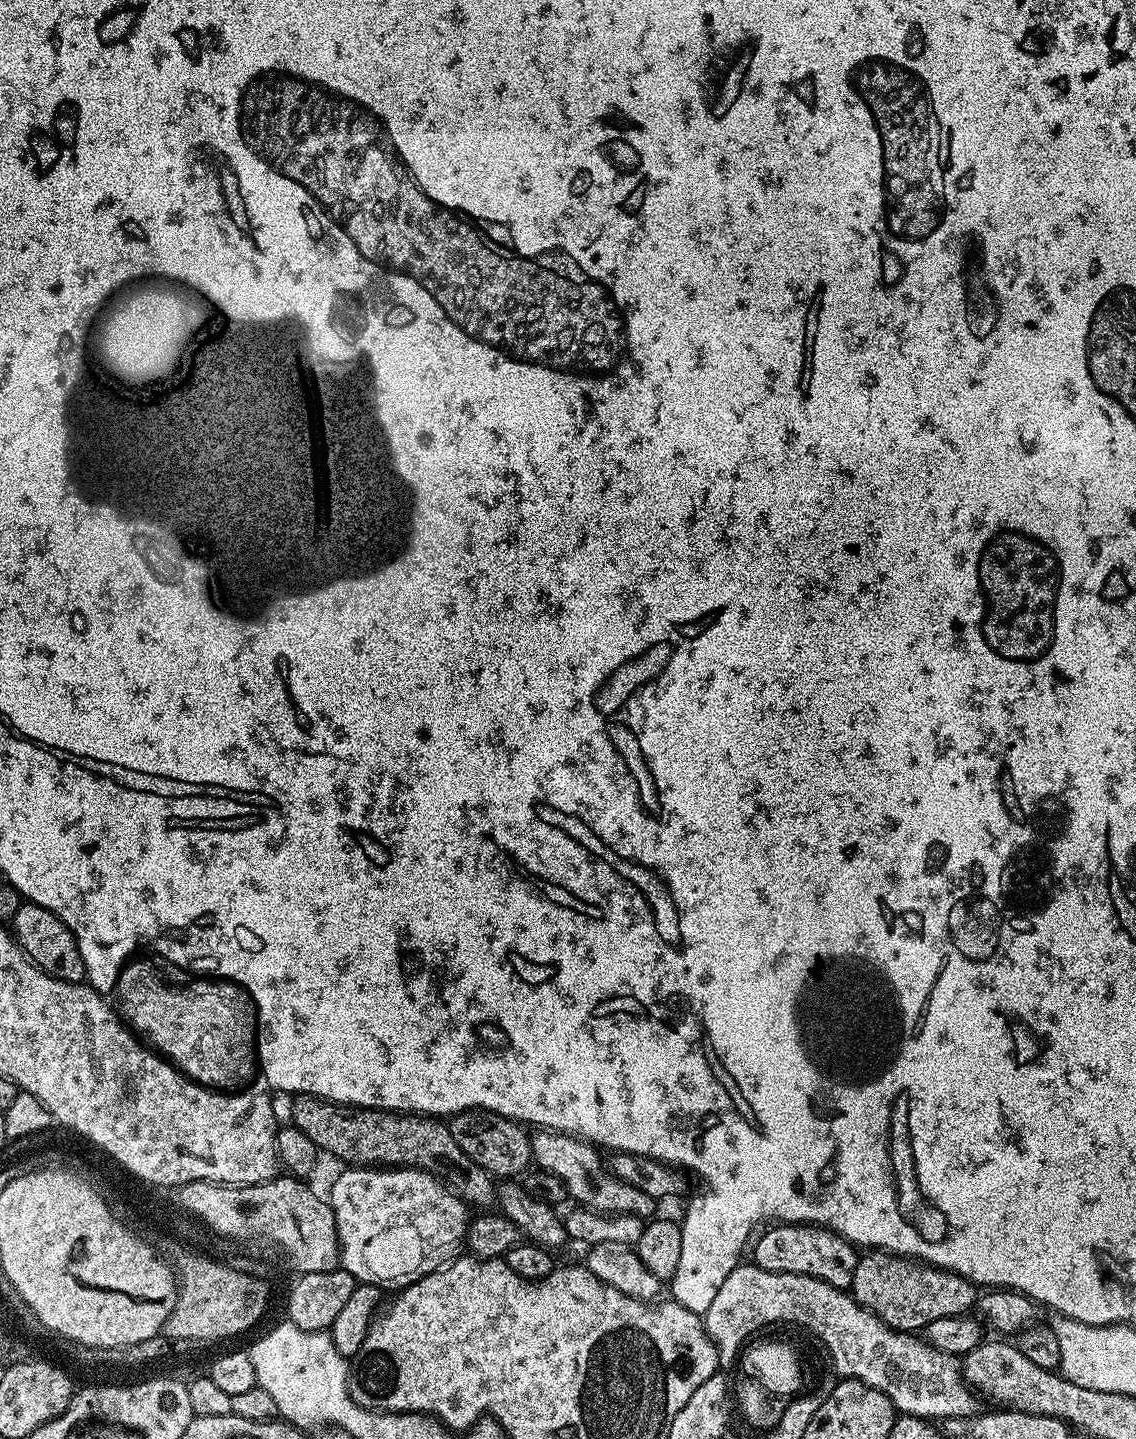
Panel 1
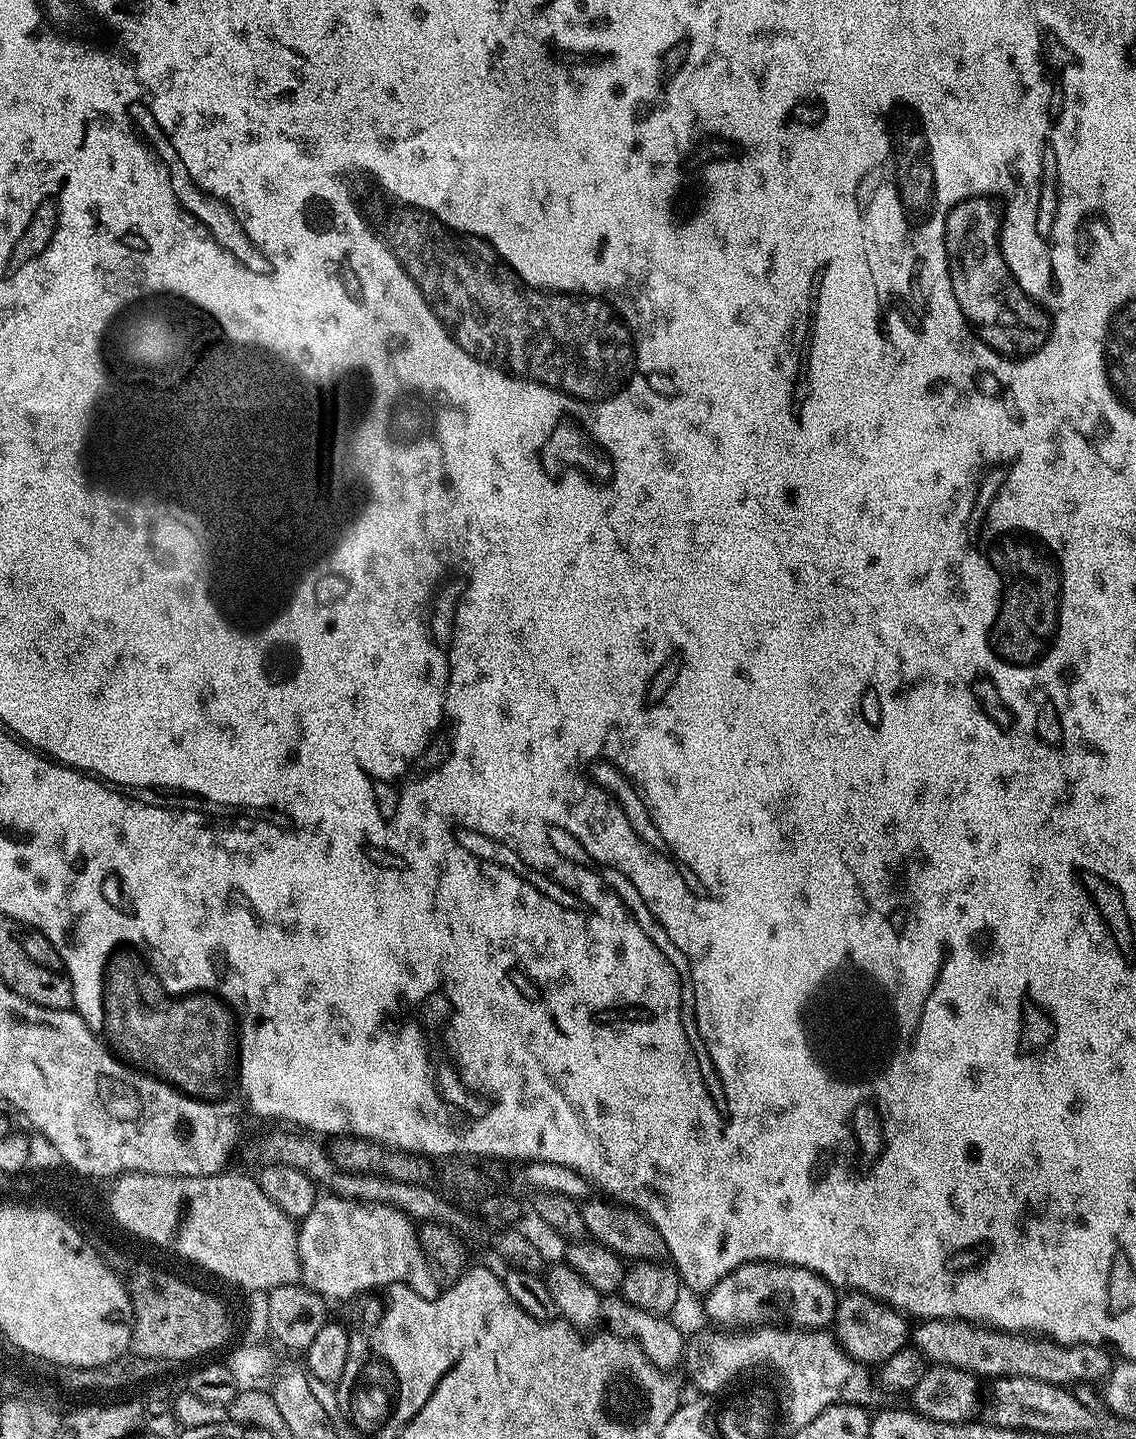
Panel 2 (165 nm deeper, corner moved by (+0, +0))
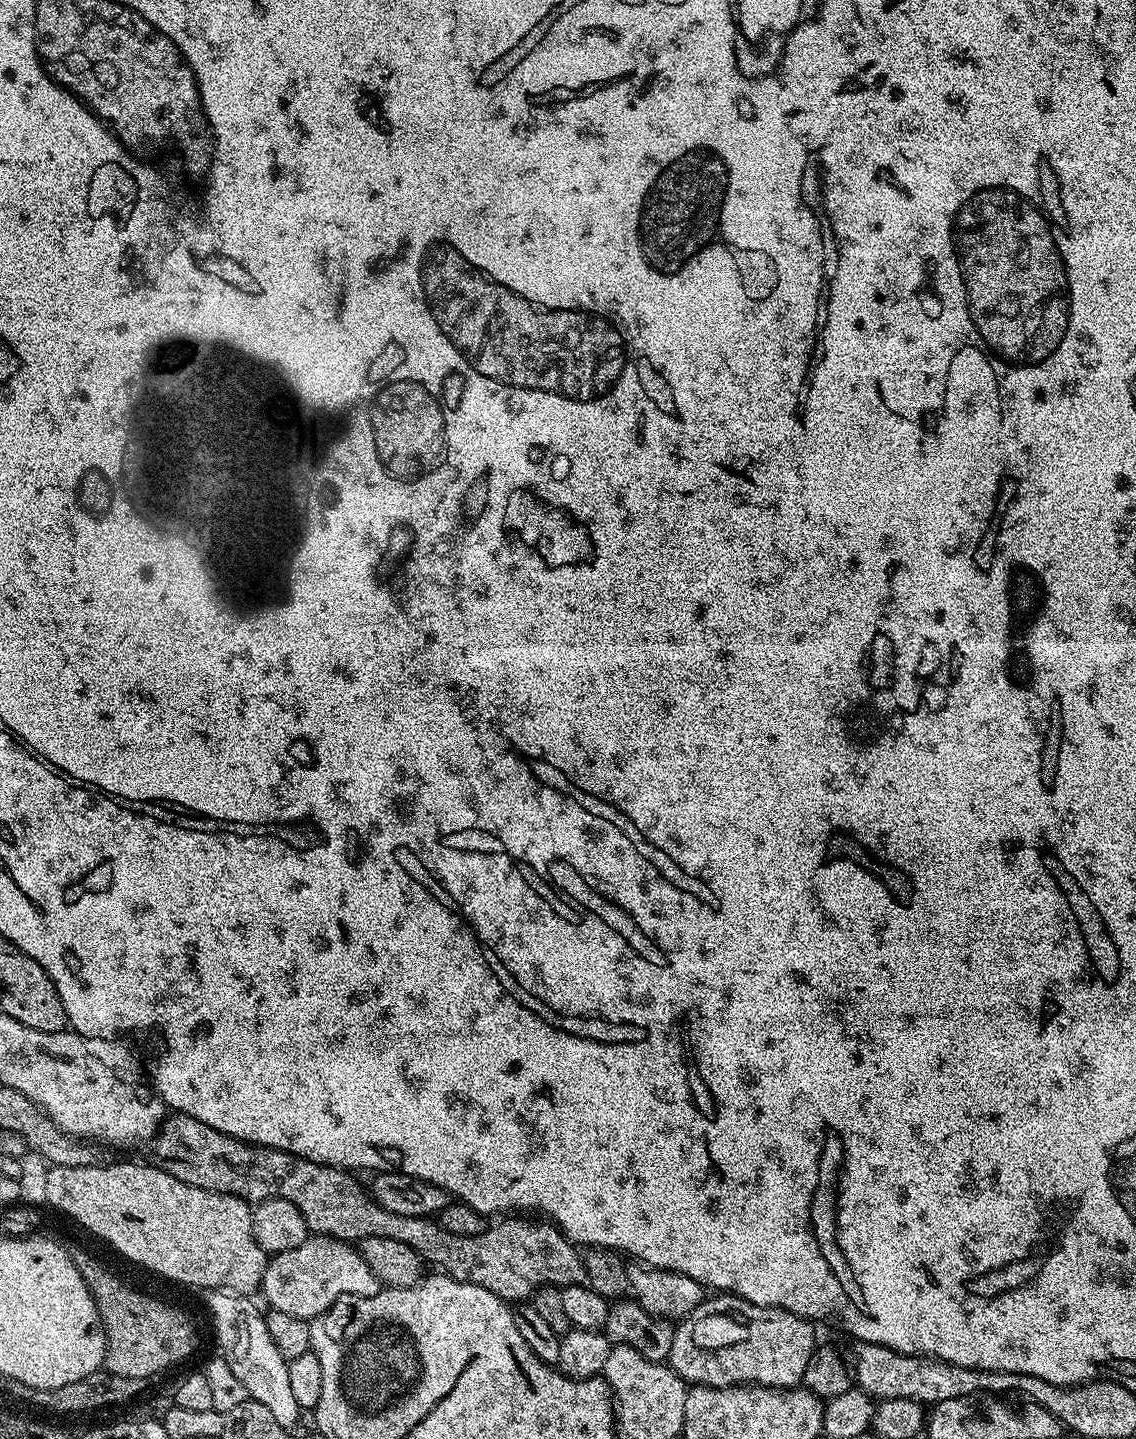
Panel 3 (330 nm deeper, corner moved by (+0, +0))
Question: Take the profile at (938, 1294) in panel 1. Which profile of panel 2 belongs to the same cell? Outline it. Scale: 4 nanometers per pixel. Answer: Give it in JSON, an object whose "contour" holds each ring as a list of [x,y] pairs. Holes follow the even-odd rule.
{"contour":[[[849,1291],[837,1299],[834,1335],[840,1349],[851,1360],[857,1360],[865,1366],[879,1366],[894,1358],[894,1354],[898,1354],[898,1350],[909,1343],[910,1320],[905,1313],[897,1312],[889,1304],[883,1304],[865,1292]]]}

